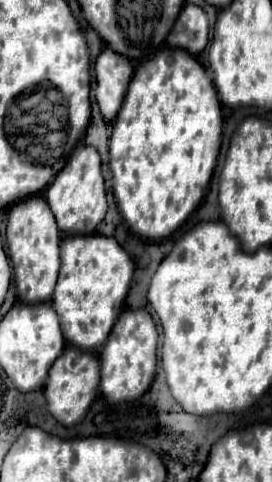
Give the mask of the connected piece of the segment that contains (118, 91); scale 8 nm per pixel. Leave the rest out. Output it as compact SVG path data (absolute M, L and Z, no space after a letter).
M104 49L96 61L96 101L100 105L102 117L112 123L122 107L128 83L134 75L134 67L126 57L118 57L118 53L110 53Z

